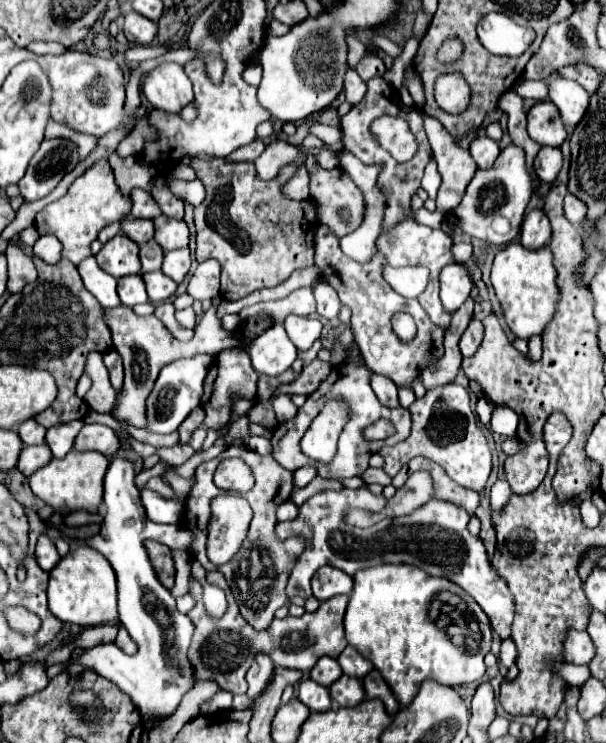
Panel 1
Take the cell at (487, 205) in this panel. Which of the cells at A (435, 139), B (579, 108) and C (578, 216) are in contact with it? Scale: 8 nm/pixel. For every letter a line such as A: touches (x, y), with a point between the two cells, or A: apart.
A: touches (464, 193)
B: apart
C: apart

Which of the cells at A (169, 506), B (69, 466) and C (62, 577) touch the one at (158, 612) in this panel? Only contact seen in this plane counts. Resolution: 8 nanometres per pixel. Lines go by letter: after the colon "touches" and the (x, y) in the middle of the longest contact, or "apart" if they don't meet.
A: touches (147, 514)
B: touches (102, 483)
C: touches (114, 576)

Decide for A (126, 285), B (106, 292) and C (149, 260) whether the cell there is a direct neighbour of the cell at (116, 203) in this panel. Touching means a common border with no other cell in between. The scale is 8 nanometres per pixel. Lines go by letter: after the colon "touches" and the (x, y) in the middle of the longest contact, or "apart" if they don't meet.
A: apart
B: touches (84, 259)
C: apart

